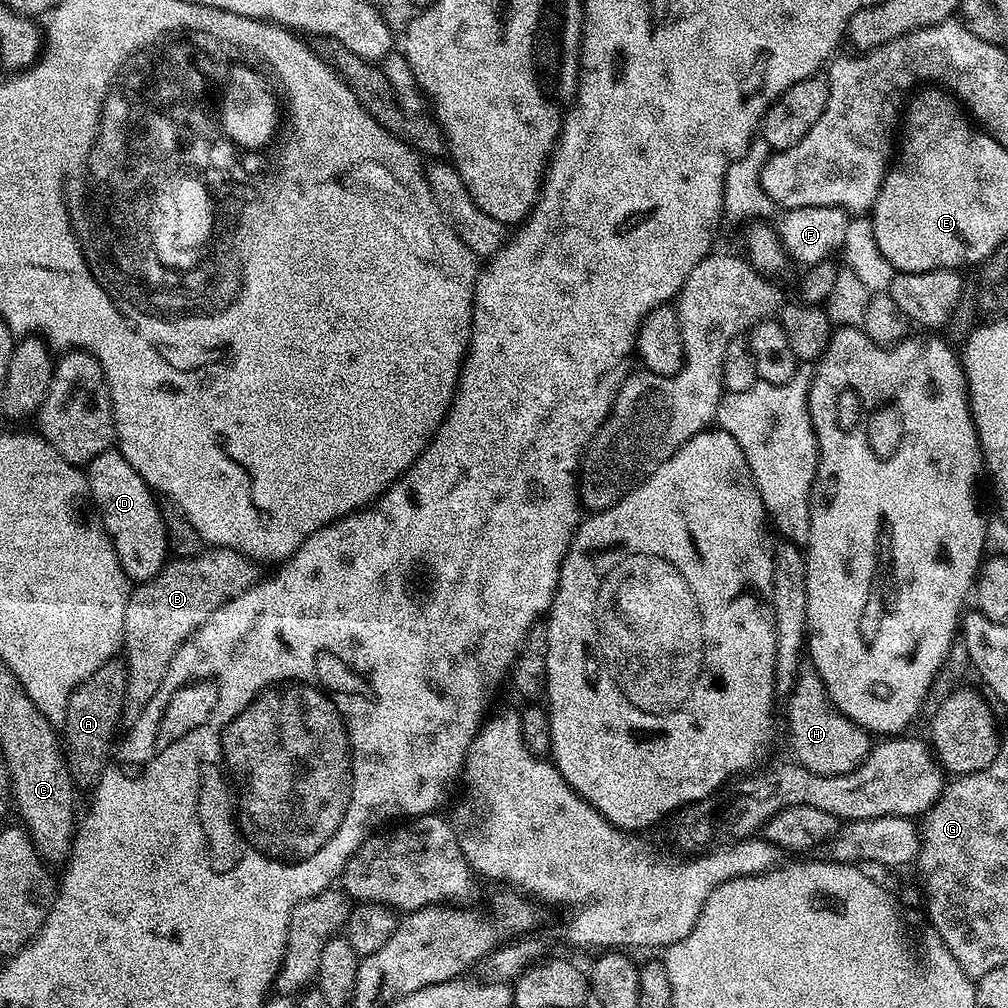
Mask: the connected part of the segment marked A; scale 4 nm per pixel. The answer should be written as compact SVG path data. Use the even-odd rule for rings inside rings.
M113 658L98 666L98 670L94 670L94 674L90 674L90 678L86 678L86 682L82 682L74 690L74 694L70 694L62 740L66 745L68 770L72 773L73 781L81 785L95 785L113 759L114 745L118 740L116 727L121 727L124 715L127 681L128 669L125 661Z

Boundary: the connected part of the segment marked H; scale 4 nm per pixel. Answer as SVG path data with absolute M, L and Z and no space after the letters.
M801 670L796 676L796 684L792 687L786 703L788 703L788 740L792 743L793 754L796 755L793 756L795 763L801 764L803 768L814 774L834 776L837 775L838 768L840 772L849 772L868 757L868 752L874 743L873 737L864 729L859 728L853 720L846 718L843 712L836 709L836 705L829 700L826 686L818 673Z

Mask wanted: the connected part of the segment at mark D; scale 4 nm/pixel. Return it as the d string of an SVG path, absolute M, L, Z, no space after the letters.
M118 450L98 454L98 458L86 466L86 475L90 500L92 496L100 511L99 523L112 539L118 562L122 562L122 570L128 575L129 581L154 578L168 563L170 549L160 505L152 489Z

